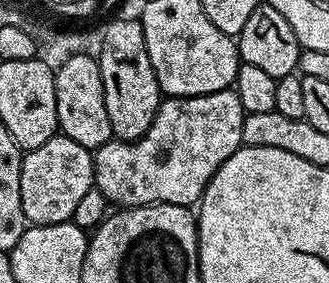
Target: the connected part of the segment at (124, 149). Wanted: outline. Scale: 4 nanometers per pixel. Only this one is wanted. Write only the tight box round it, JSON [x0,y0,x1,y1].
[93,89,244,208]

